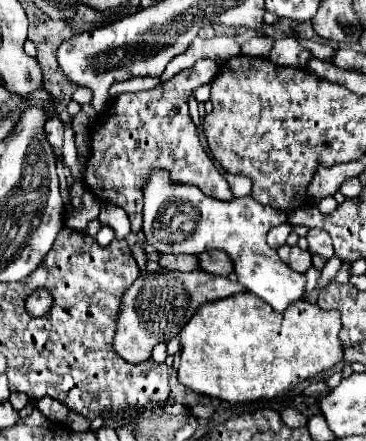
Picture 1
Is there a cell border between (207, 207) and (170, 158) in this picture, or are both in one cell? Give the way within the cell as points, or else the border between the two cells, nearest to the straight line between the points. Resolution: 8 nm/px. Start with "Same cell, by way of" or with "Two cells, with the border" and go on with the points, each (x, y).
Two cells, with the border (156, 172), (166, 172), (171, 185), (192, 185), (200, 189), (201, 193), (206, 194), (206, 196), (226, 201)

